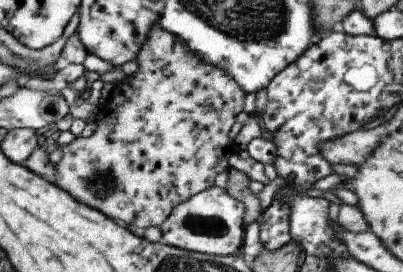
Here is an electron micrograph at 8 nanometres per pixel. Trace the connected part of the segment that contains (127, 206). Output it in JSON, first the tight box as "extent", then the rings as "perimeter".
{"extent":[54,25,247,232],"perimeter":[[[154,25],[147,34],[144,44],[141,46],[135,61],[138,63],[138,70],[133,75],[126,75],[118,82],[111,94],[109,108],[103,118],[97,120],[97,128],[90,137],[76,137],[75,140],[62,149],[62,159],[56,164],[56,180],[54,184],[63,188],[76,200],[87,204],[92,208],[103,212],[107,217],[126,227],[131,232],[138,232],[137,228],[150,228],[160,226],[175,206],[186,202],[195,194],[206,190],[215,184],[217,174],[228,172],[230,169],[229,158],[232,153],[240,150],[234,140],[230,140],[230,128],[236,122],[236,116],[244,110],[244,98],[247,92],[240,88],[235,78],[232,78],[223,68],[206,62],[199,54],[192,52],[188,45],[175,34],[170,34],[160,25]]]}

